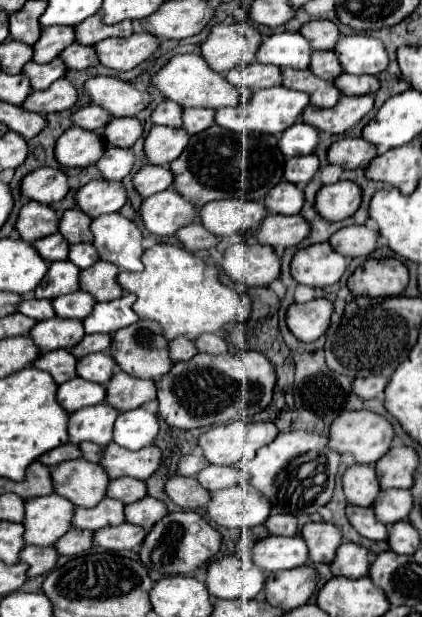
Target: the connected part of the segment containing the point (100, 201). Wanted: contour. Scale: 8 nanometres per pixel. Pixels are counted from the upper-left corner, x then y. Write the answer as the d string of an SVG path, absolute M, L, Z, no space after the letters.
M92 180L76 192L76 208L86 212L90 218L118 212L128 202L126 188L122 182Z

